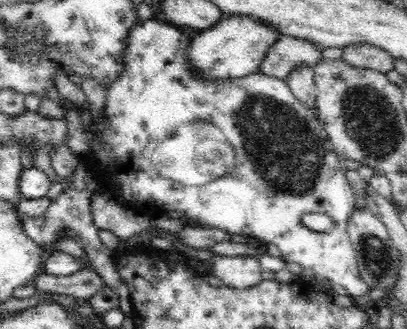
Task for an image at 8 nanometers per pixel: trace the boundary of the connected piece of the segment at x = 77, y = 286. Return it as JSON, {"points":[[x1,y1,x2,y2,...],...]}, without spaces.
{"points":[[84,269,70,276,54,276,46,272,31,281,37,291,71,296,82,303,95,296,104,286,102,277,94,269]]}

